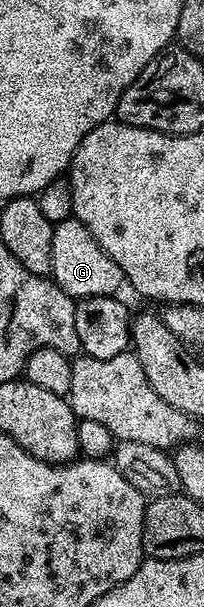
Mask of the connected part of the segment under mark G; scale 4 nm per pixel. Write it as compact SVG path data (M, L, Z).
M74 217L54 225L49 274L53 283L74 300L116 295L117 289L125 282L125 274L119 264L115 264L115 260L111 260L111 256L107 256L107 252L99 248L95 236L91 236L85 225Z

